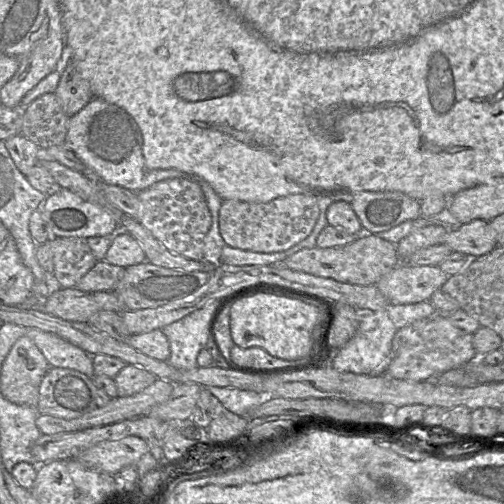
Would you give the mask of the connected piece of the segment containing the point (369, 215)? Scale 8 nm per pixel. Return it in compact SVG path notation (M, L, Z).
M362 191L352 194L350 203L359 218L364 233L378 234L407 221L420 217L420 202L398 191Z

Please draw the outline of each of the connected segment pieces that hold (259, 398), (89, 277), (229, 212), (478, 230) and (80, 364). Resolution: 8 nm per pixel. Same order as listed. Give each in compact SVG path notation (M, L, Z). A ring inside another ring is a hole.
M203 387L203 389L208 389L225 409L243 417L246 417L251 407L259 406L269 398L273 398L266 394L259 394L254 391L243 391L235 388Z
M105 260L98 261L95 266L84 275L75 288L87 291L112 291L116 288L125 274L126 268L109 264Z
M290 194L268 203L223 200L219 211L220 235L233 248L258 253L281 252L307 238L319 214L317 197L308 194Z
M473 220L449 231L444 244L455 252L467 255L470 259L485 256L498 247L495 231L490 222L484 220Z
M28 327L33 342L43 353L51 368L68 368L92 378L95 376L92 356L53 333Z

